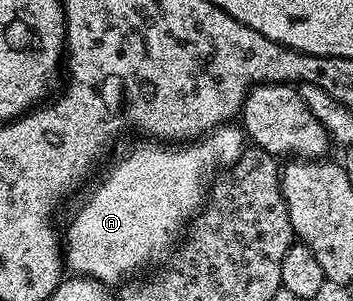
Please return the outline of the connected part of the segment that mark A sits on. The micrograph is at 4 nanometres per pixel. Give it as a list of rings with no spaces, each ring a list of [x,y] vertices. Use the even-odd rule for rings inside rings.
[[[236,124],[218,126],[204,137],[187,144],[161,144],[155,140],[144,140],[137,150],[122,155],[101,176],[100,183],[89,192],[88,199],[69,220],[68,231],[62,234],[62,253],[67,269],[73,275],[88,275],[105,284],[120,284],[129,276],[139,275],[136,273],[143,266],[164,257],[168,249],[170,252],[177,245],[186,227],[200,213],[200,207],[210,193],[213,178],[234,165],[245,149],[246,135]]]

